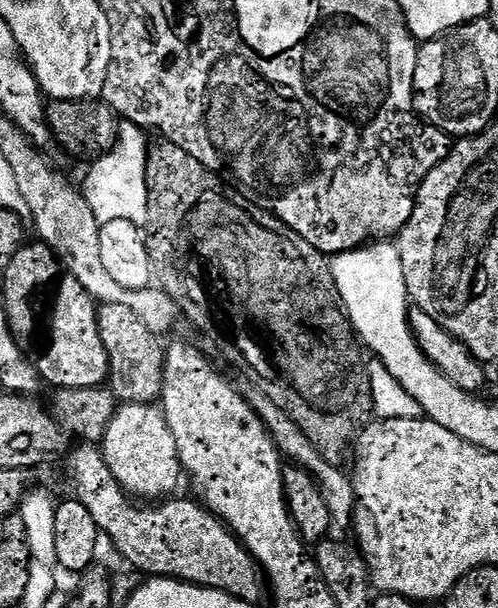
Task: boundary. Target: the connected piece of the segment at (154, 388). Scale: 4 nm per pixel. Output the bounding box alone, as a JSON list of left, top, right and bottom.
[98,304,165,405]

